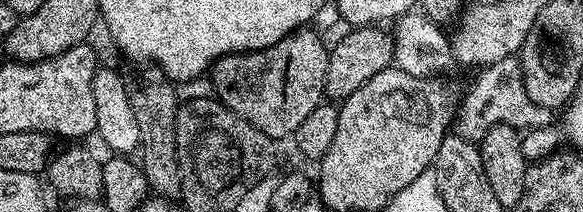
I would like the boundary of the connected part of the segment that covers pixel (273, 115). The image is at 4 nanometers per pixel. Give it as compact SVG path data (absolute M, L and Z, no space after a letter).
M314 28L294 30L284 40L276 40L263 50L244 54L225 54L208 71L219 102L224 103L240 120L260 128L271 140L289 139L312 108L323 105L330 51Z

